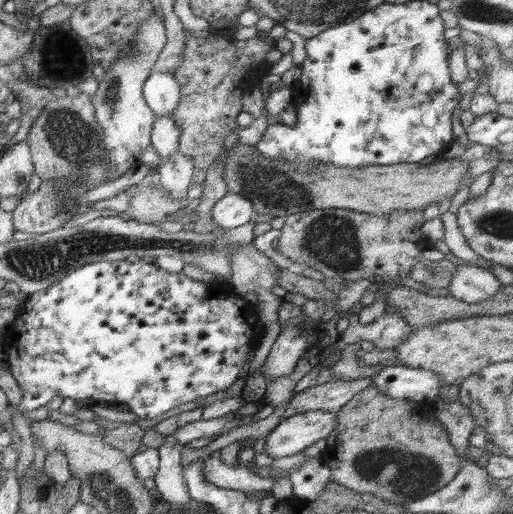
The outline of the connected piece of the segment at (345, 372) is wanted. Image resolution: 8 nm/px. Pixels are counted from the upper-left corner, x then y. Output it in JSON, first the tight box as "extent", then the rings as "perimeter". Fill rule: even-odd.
{"extent":[330,342,384,379],"perimeter":[[[360,342],[343,345],[341,359],[335,361],[330,367],[335,379],[363,379],[373,377],[373,374],[383,370],[384,365],[367,365],[357,359],[357,350],[360,349]]]}

